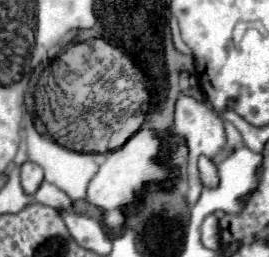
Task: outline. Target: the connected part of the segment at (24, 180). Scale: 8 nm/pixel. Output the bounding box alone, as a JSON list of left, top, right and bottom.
[21,160,43,194]

